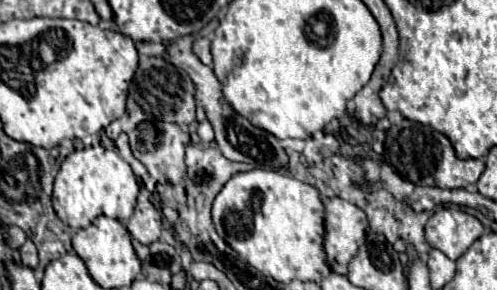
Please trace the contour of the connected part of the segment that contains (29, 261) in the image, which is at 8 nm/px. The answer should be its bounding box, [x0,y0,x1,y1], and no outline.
[19,239,39,270]

